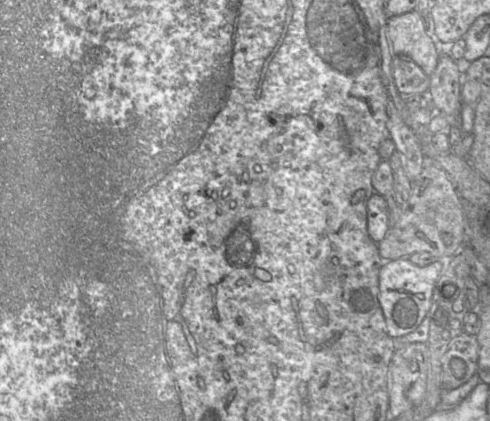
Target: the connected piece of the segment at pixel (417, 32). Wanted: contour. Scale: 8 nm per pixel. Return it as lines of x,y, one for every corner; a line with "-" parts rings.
416,10
388,17
387,36
393,56
409,57
428,77
432,75
437,66
440,53
438,45
426,33
423,19

